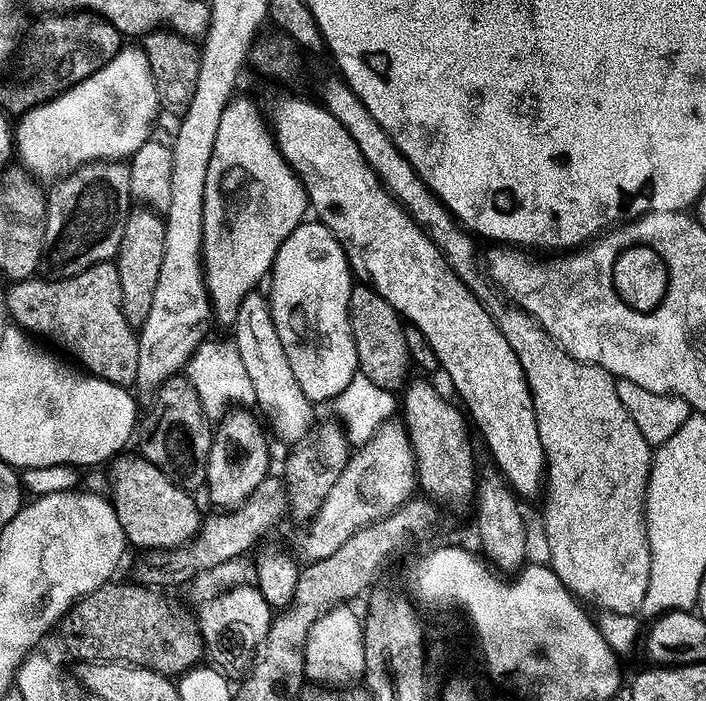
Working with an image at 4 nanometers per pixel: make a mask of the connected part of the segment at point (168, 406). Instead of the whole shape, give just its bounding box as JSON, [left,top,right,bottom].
[138,374,214,489]

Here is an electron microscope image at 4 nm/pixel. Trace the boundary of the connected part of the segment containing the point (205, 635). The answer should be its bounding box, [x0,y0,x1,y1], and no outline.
[198,582,274,674]

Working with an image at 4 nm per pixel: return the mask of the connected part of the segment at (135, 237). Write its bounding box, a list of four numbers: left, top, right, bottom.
[114,206,166,330]

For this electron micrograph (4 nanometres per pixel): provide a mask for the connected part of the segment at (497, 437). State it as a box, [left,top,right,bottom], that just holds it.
[270,96,546,497]

